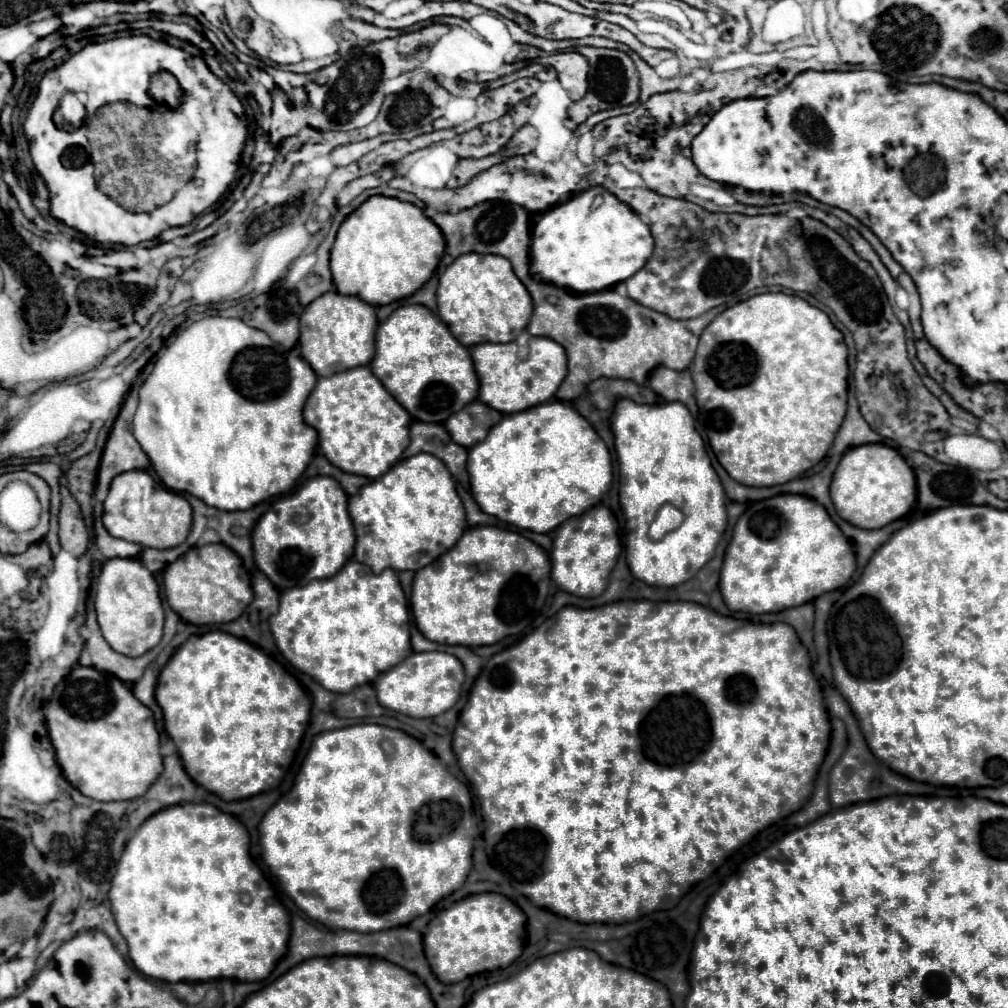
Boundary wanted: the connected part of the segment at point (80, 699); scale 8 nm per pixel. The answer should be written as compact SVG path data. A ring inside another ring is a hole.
M76 665L44 705L46 725L64 777L96 801L142 797L162 773L160 735L152 711L112 673Z

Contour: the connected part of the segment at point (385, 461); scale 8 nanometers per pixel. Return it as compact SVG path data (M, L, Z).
M368 365L354 367L330 377L320 377L304 405L304 421L320 435L320 451L346 473L376 479L392 467L408 447L412 417L372 375Z

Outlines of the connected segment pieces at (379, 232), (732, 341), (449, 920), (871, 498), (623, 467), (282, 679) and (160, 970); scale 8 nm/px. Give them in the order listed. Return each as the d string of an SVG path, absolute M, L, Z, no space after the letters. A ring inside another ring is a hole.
M374 195L340 225L330 251L330 269L338 293L356 295L370 305L388 305L410 297L432 277L444 254L442 231L412 203Z
M762 293L728 307L704 329L692 379L700 421L720 465L742 485L772 487L796 479L820 463L830 449L846 415L848 347L830 317L818 307L796 295Z
M478 893L456 901L450 909L444 909L428 923L428 929L424 933L424 953L434 975L442 983L456 983L482 971L508 967L522 953L524 933L526 933L526 915L514 901L510 901L506 895L500 893Z
M882 443L858 445L840 459L830 495L838 515L860 529L882 529L884 525L904 517L916 503L916 477L906 459L892 447Z
M620 399L612 415L612 431L616 437L616 453L620 463L620 505L626 515L626 561L634 577L648 585L674 587L692 579L706 561L712 559L714 549L726 529L726 497L724 487L710 463L702 437L694 429L694 419L682 403L638 405L630 399ZM662 505L674 505L684 513L678 529L664 535L660 541L648 537L648 527Z
M224 631L192 635L182 643L160 673L156 701L164 711L164 727L176 743L186 773L226 801L246 799L280 785L310 719L312 699L298 679L278 661L246 639Z
M186 803L186 805L166 807L158 813L154 813L150 819L146 819L138 827L134 837L126 843L126 849L120 857L118 867L116 867L116 875L112 877L112 889L108 893L116 925L128 943L128 955L130 955L130 959L138 971L142 971L148 977L170 981L170 983L176 983L176 981L210 981L210 979L220 979L220 977L228 977L228 979L236 979L236 981L262 981L272 973L274 965L278 963L278 959L288 949L290 917L288 917L286 909L282 907L280 899L276 897L274 889L266 881L262 869L256 863L252 863L252 867L250 867L248 847L250 847L250 835L246 831L246 827L240 823L240 819L234 815L222 813L218 807L208 805L208 803Z

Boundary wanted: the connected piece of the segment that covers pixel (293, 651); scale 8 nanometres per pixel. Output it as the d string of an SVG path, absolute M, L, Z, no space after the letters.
M348 561L332 579L286 589L280 597L280 611L270 619L270 631L278 649L292 667L312 675L324 689L336 693L348 693L358 685L374 681L378 673L394 667L412 651L408 603L400 587L398 573L384 569L376 575L370 567L364 567L358 561Z

